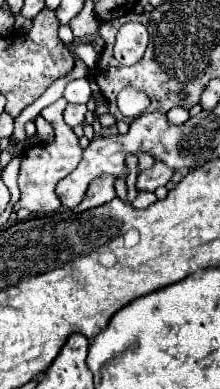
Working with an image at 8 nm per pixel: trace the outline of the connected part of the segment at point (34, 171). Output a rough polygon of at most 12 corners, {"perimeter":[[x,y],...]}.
{"perimeter":[[67,100],[41,110],[55,140],[27,148],[17,208],[53,212],[55,186],[83,152],[63,120]]}

